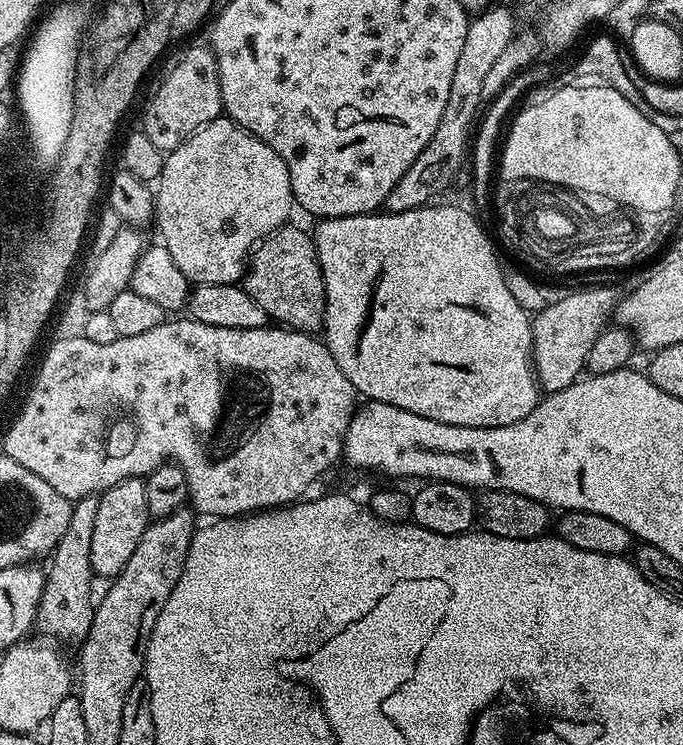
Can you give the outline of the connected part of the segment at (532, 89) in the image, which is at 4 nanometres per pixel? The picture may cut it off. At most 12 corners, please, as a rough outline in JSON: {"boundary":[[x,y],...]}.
{"boundary":[[537,62],[483,109],[470,148],[480,208],[516,115],[553,87],[558,68]]}

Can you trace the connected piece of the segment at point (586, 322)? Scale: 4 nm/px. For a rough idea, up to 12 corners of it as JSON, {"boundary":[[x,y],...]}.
{"boundary":[[596,286],[531,317],[532,366],[545,393],[585,371],[619,301]]}

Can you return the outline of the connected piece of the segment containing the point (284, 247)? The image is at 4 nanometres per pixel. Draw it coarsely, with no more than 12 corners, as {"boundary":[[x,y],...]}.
{"boundary":[[292,222],[256,245],[242,287],[269,321],[323,329],[316,241]]}

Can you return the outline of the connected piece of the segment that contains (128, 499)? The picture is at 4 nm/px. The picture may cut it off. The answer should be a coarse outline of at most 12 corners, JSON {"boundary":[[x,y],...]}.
{"boundary":[[144,480],[99,493],[90,562],[114,578],[148,529]]}

